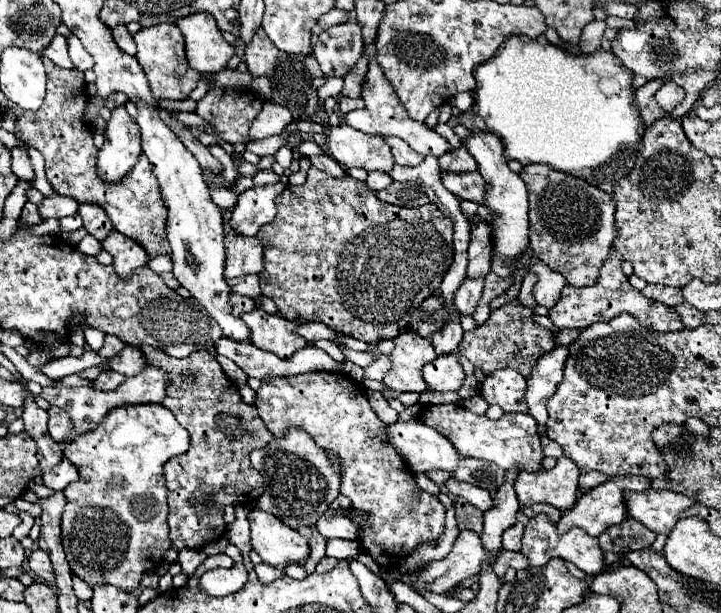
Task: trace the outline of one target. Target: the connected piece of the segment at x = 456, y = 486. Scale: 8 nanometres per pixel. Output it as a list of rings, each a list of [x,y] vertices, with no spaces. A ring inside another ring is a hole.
[[[449,479],[447,483],[447,489],[455,495],[455,497],[463,497],[463,499],[467,499],[471,505],[475,505],[477,509],[481,509],[481,511],[489,511],[489,509],[493,509],[493,499],[491,499],[491,495],[489,495],[489,491],[485,491],[485,489],[481,489],[481,487],[473,487],[473,485],[469,485],[469,483],[457,483],[457,481],[453,481],[453,479]]]

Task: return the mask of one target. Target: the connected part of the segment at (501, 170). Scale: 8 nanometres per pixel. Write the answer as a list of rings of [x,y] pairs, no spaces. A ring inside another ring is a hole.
[[[471,131],[471,137],[463,139],[463,145],[471,153],[471,157],[479,165],[479,173],[487,181],[487,201],[485,205],[497,211],[499,215],[493,217],[493,237],[495,237],[495,247],[491,255],[491,271],[505,277],[513,273],[513,265],[509,265],[511,259],[519,257],[527,243],[529,243],[529,221],[527,221],[527,189],[525,183],[517,173],[513,173],[507,167],[505,159],[505,147],[501,137],[495,137],[495,133],[489,131]]]

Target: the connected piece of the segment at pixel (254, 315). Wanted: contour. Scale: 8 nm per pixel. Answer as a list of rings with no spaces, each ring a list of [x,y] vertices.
[[[261,307],[253,309],[251,313],[243,313],[241,319],[251,329],[253,345],[275,353],[281,359],[289,359],[297,349],[307,347],[307,341],[297,333],[299,323],[281,317],[279,313],[269,315]]]

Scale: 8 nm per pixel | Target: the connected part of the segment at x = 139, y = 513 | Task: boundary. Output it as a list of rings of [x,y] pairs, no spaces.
[[[159,403],[113,407],[95,429],[79,435],[63,453],[79,469],[79,479],[63,493],[67,505],[61,519],[61,541],[71,571],[89,585],[111,583],[135,593],[145,571],[157,569],[165,551],[171,549],[167,525],[167,487],[163,465],[189,449],[189,433],[175,421],[173,413]]]

